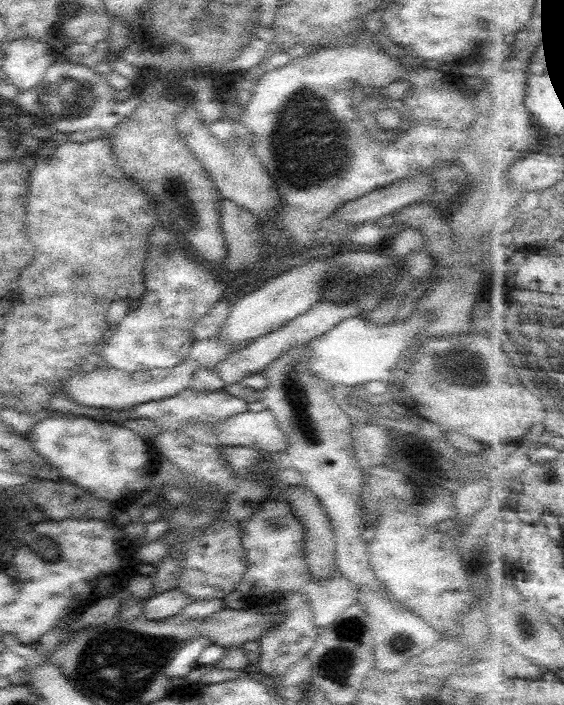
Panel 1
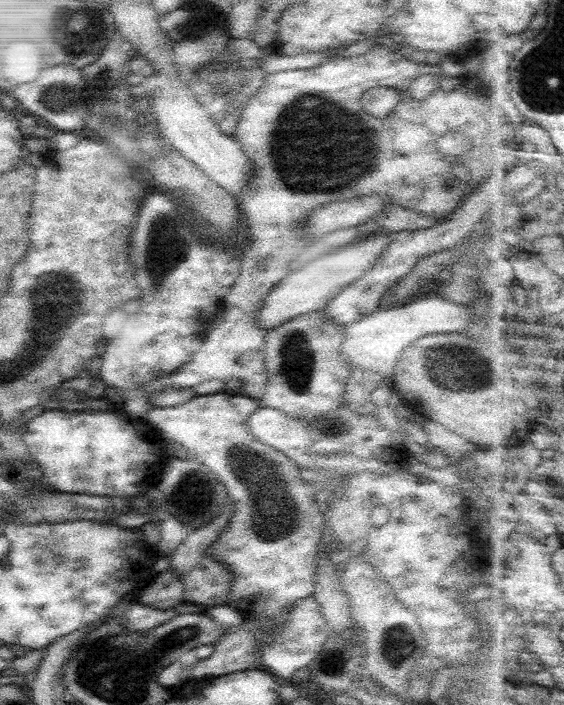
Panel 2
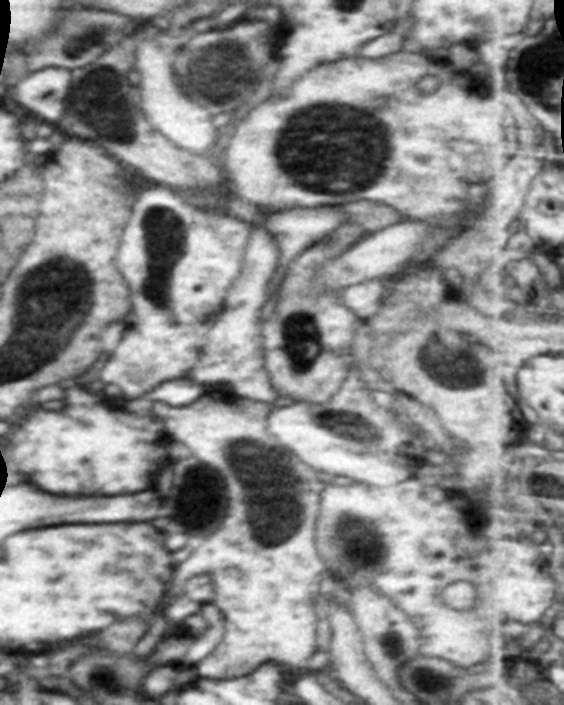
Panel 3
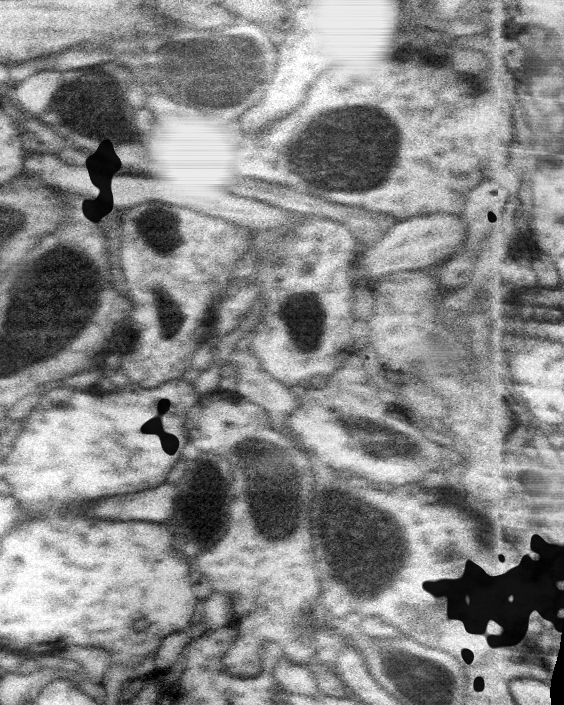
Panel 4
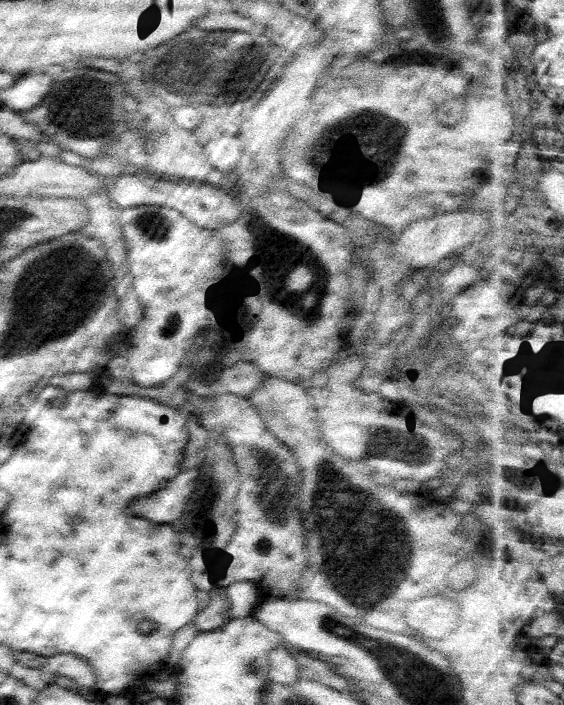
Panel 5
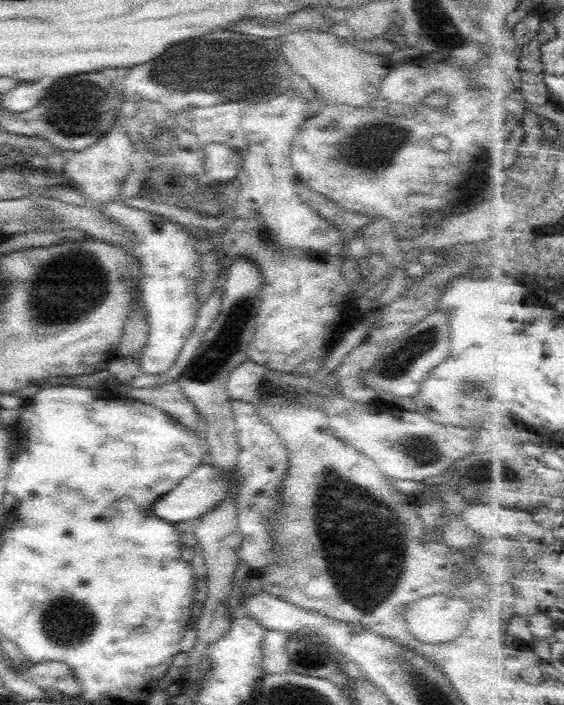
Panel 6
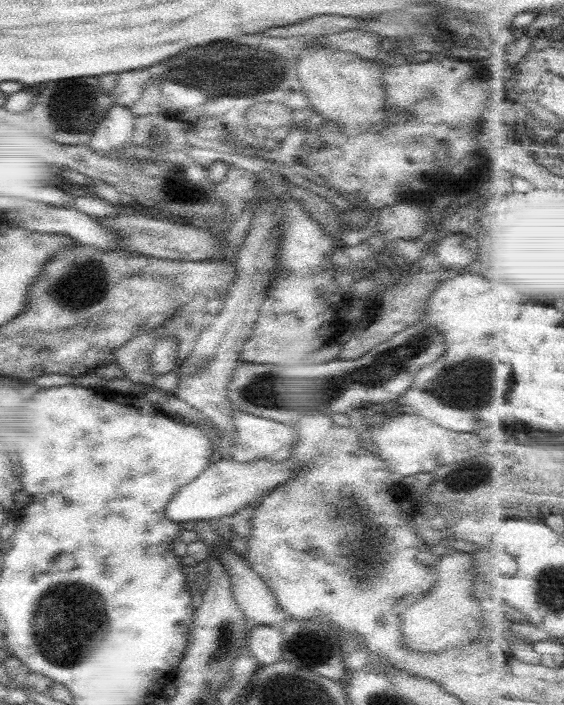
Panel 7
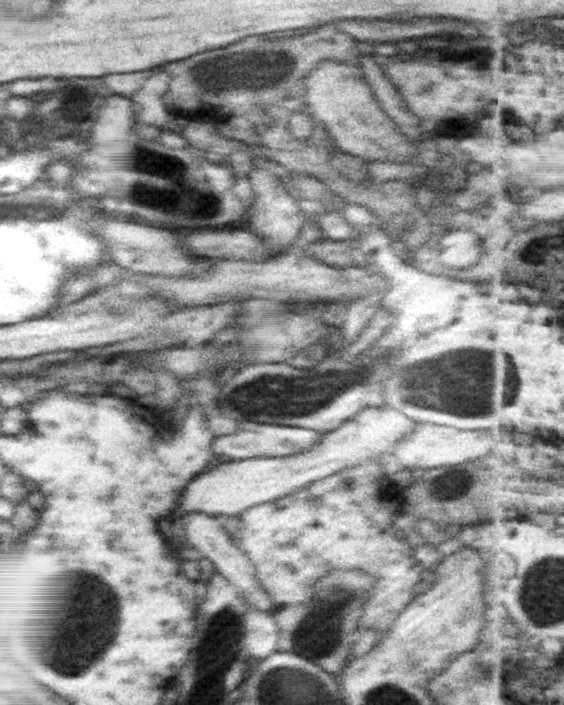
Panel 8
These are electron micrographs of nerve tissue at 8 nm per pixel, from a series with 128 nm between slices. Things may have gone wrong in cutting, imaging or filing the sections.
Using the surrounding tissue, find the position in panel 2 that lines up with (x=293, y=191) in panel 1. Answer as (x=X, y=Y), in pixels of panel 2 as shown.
(x=293, y=191)

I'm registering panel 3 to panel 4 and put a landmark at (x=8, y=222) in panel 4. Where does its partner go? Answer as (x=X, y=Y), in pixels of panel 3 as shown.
(x=8, y=222)

